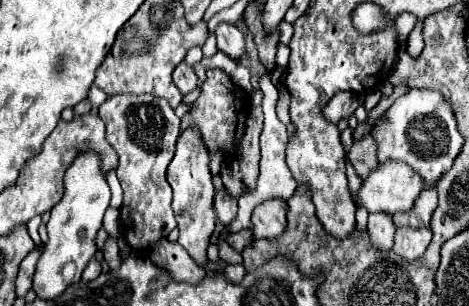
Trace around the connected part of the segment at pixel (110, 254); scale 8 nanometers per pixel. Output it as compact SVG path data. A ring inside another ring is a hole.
M108 236L108 240L104 242L104 248L102 248L102 252L104 252L104 260L110 264L110 268L118 268L120 266L120 254L118 254L118 246L116 246L116 240L114 238L110 238Z

